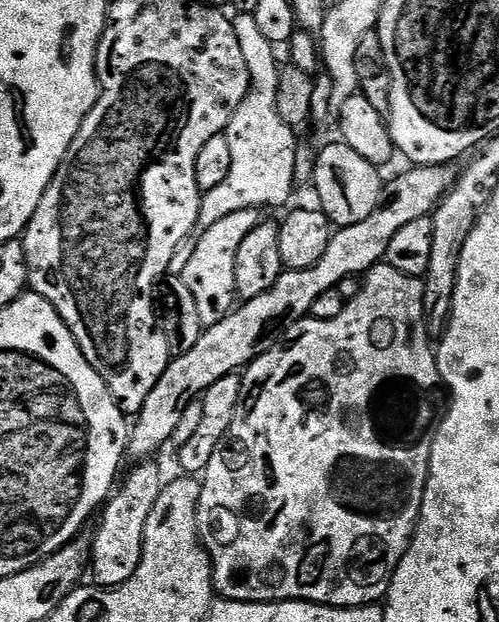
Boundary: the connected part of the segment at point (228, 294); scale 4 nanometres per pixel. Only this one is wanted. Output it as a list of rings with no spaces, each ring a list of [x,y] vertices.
[[[245,209],[220,219],[215,226],[199,234],[196,251],[184,267],[181,278],[196,301],[196,309],[203,328],[215,326],[233,312],[237,296],[235,291],[236,252],[239,251],[248,232],[261,225],[263,220],[259,210]]]

